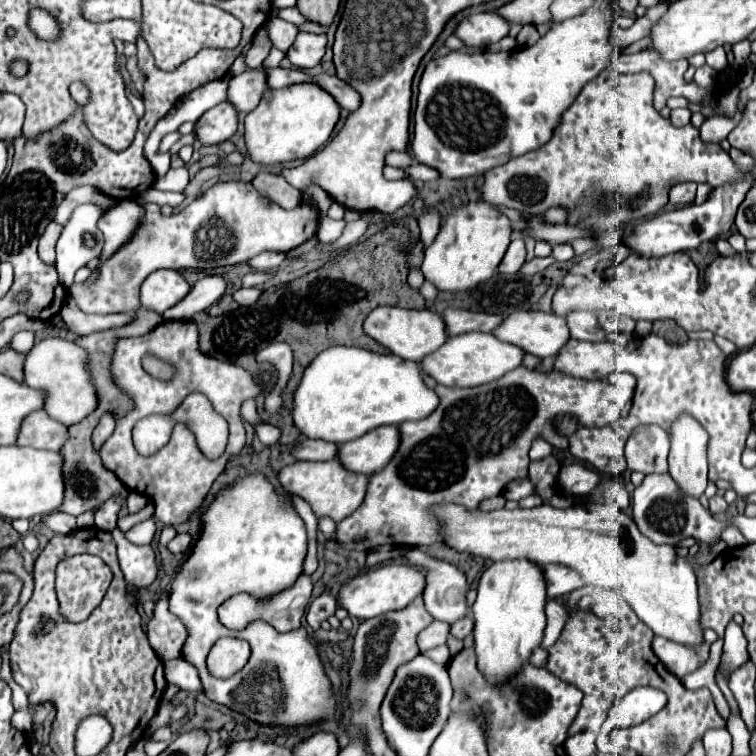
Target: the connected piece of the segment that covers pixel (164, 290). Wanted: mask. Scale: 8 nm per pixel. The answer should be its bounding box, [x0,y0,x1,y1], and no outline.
[141,268,191,314]

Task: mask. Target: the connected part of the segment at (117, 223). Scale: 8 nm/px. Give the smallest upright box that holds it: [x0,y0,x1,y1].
[99,200,143,260]

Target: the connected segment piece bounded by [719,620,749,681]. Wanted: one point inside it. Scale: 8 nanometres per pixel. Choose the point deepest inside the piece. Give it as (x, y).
(735, 650)

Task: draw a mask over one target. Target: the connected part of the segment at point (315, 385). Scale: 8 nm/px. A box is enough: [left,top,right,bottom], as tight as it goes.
[291,346,437,444]

